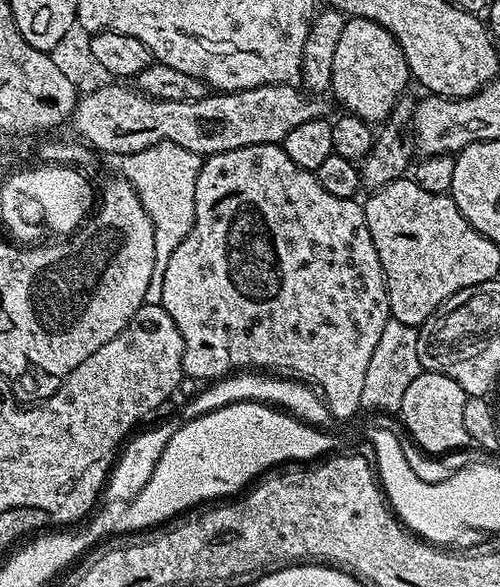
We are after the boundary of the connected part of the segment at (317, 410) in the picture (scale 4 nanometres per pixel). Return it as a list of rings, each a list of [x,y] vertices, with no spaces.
[[[250,370],[243,371],[229,377],[219,379],[211,383],[210,388],[196,395],[185,407],[182,406],[180,414],[183,419],[192,421],[200,418],[204,414],[214,410],[220,410],[230,403],[242,401],[258,401],[262,404],[275,406],[297,417],[300,421],[317,429],[327,429],[328,425],[333,425],[334,419],[329,411],[328,404],[325,402],[319,391],[316,391],[305,381],[278,374],[263,374]]]

